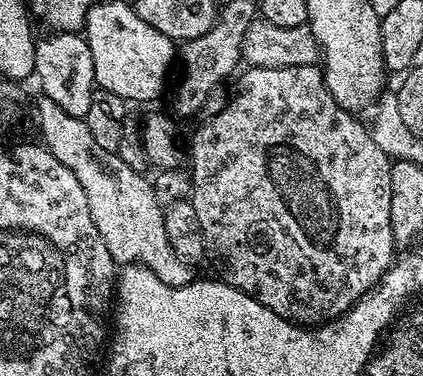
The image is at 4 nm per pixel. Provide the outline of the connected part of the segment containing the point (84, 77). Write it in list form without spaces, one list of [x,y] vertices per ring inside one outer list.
[[[52,32],[36,40],[36,70],[40,76],[39,91],[50,102],[58,102],[71,116],[83,117],[90,110],[93,92],[97,91],[94,74],[94,54],[90,54],[87,39],[80,32]]]

